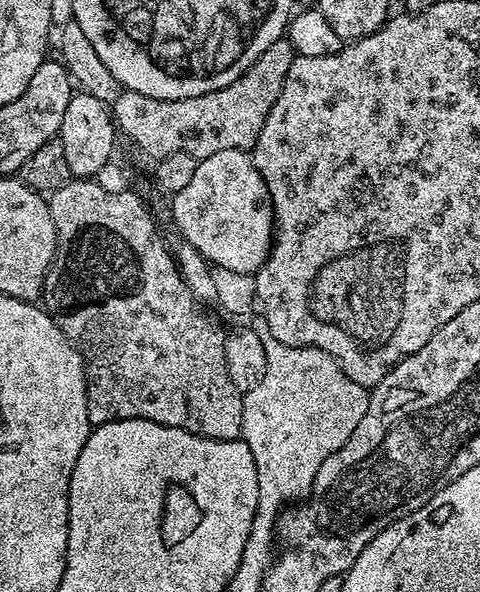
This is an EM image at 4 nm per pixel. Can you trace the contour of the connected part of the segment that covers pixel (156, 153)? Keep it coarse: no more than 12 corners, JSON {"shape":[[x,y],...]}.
{"shape":[[274,41],[229,87],[128,89],[118,132],[151,159],[250,151],[296,56]]}

